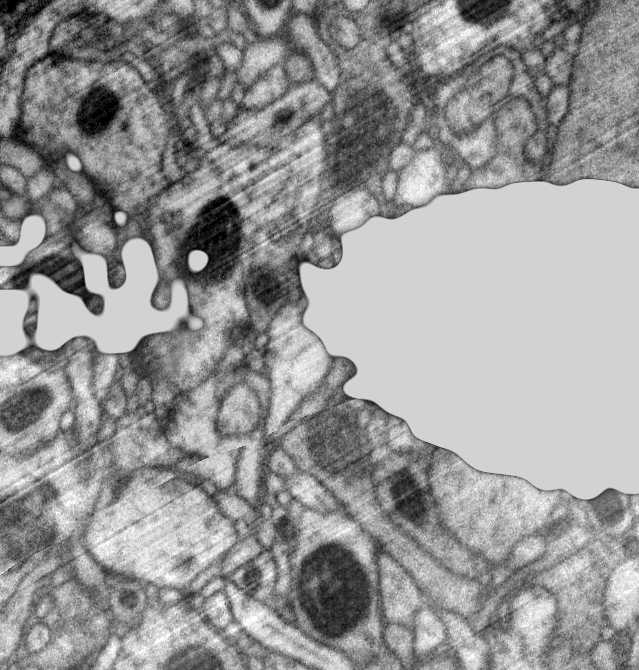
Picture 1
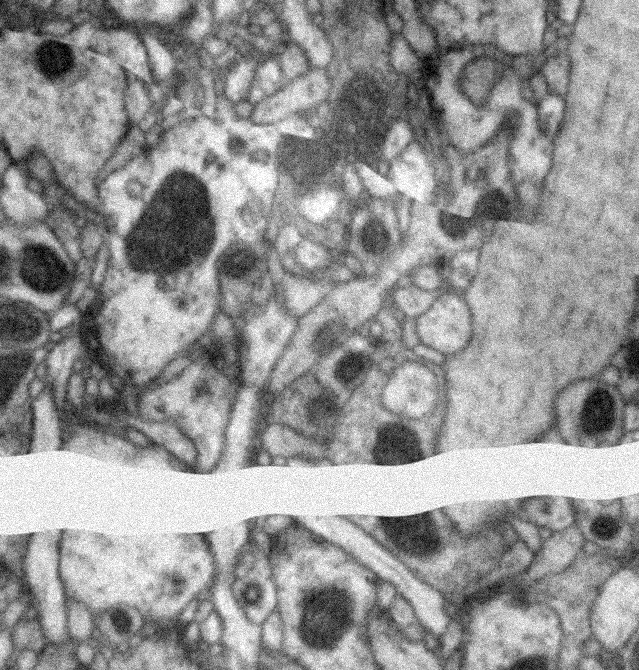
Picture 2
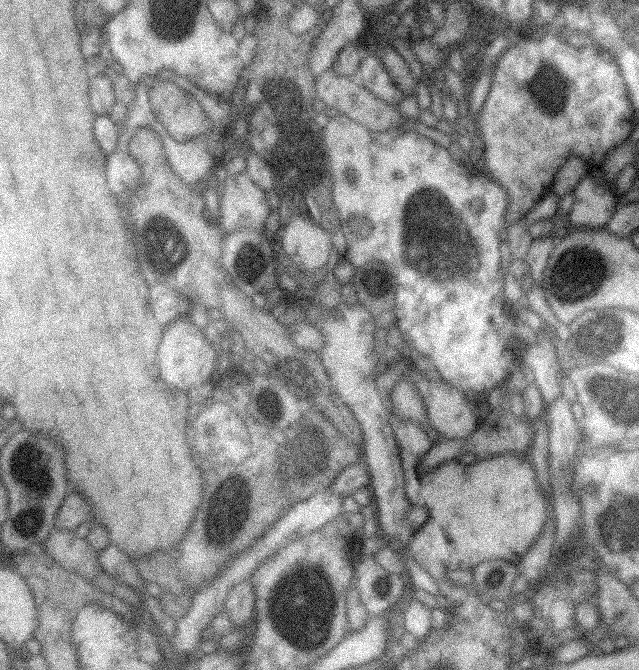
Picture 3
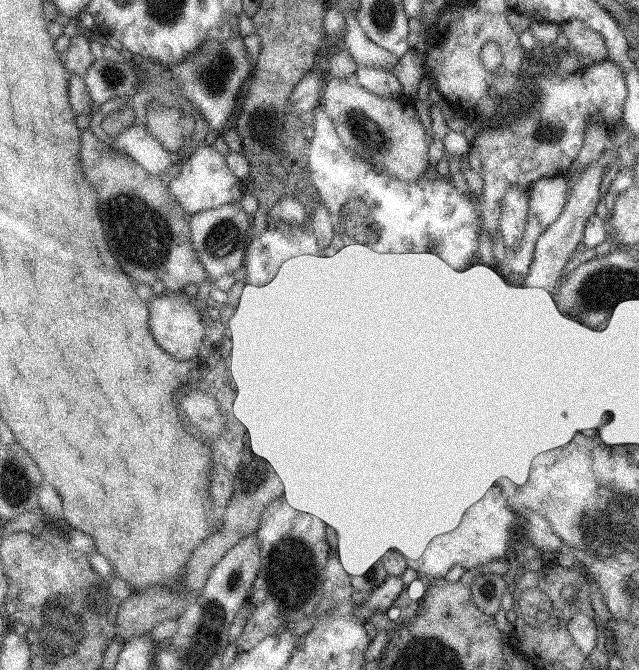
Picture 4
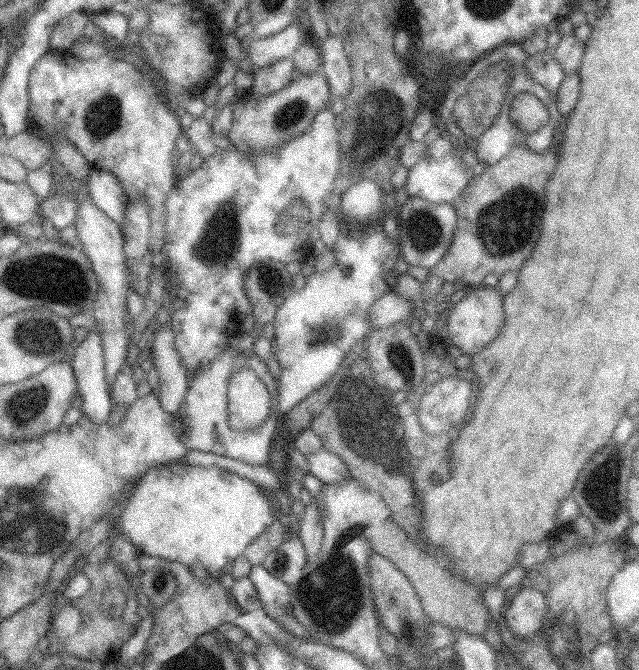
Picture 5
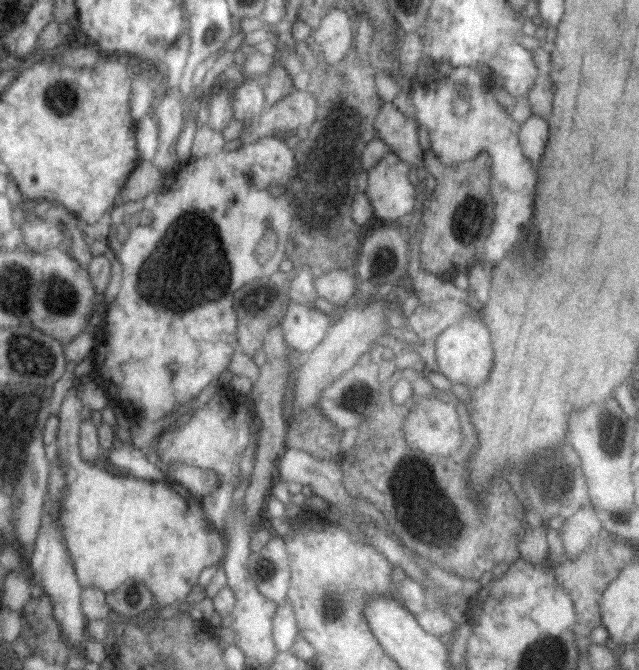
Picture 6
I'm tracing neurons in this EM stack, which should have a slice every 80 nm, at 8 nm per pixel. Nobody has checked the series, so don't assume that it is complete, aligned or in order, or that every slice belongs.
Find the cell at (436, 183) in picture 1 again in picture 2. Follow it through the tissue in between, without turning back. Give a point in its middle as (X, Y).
(409, 181)

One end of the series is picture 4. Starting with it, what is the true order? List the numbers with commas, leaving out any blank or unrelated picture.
4, 5, 1, 3, 2, 6

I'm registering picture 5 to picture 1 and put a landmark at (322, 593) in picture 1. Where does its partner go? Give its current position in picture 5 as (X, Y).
(318, 597)

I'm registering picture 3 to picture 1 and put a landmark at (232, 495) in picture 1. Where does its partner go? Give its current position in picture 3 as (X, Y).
(402, 505)

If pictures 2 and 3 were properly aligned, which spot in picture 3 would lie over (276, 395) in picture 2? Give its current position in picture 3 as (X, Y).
(353, 437)

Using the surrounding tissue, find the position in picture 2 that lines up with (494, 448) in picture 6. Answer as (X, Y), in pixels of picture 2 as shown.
(477, 416)

